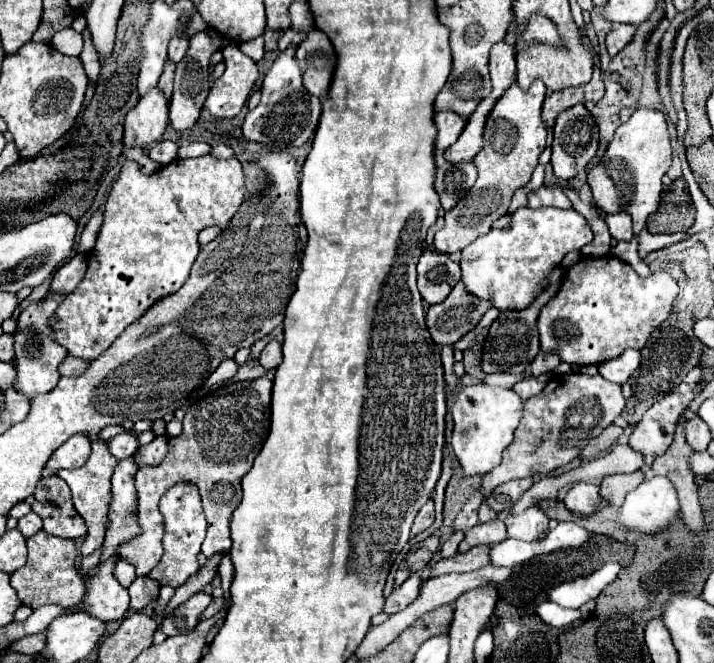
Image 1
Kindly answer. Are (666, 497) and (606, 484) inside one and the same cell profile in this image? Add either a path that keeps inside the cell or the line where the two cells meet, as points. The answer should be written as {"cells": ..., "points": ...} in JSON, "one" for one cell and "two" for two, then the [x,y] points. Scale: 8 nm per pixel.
{"cells":"two","points":[[620,508],[623,506],[623,503],[625,502],[627,493],[635,489],[635,487],[638,487],[646,479]]}

